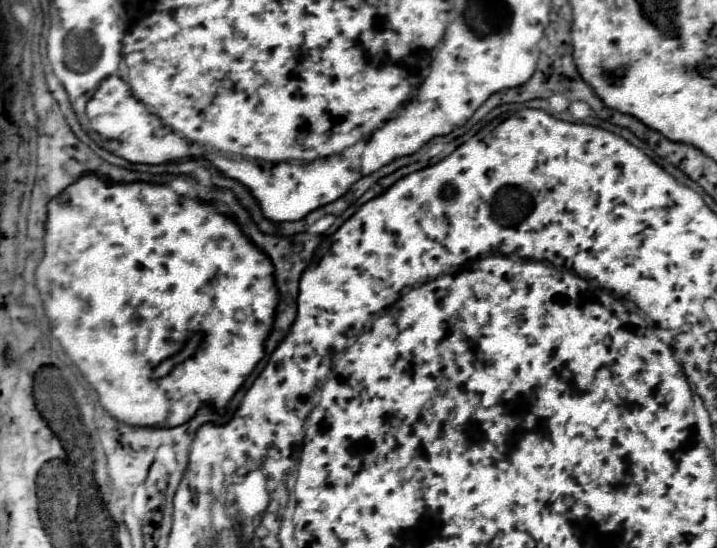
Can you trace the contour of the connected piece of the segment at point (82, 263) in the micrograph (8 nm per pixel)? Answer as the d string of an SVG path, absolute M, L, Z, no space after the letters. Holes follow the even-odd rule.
M81 173L75 183L71 183L61 195L53 197L47 203L47 219L45 219L45 255L41 263L37 265L35 271L35 285L41 293L45 315L51 325L53 337L59 341L71 363L83 373L87 383L97 391L99 401L103 409L119 423L125 423L129 427L179 427L193 419L199 411L201 405L215 407L219 415L225 413L225 407L233 399L233 395L241 389L249 373L255 369L255 365L263 359L265 355L265 339L271 335L273 321L275 321L275 311L279 305L279 289L275 285L275 267L271 263L271 257L263 253L255 243L243 235L243 231L237 227L237 223L223 215L217 209L215 201L201 201L193 199L187 201L181 195L177 195L169 185L157 185L157 183L115 183L103 175L97 173ZM183 331L197 333L205 332L205 341L201 351L177 365L167 377L163 379L153 379L155 367L167 359L173 357L183 349Z

